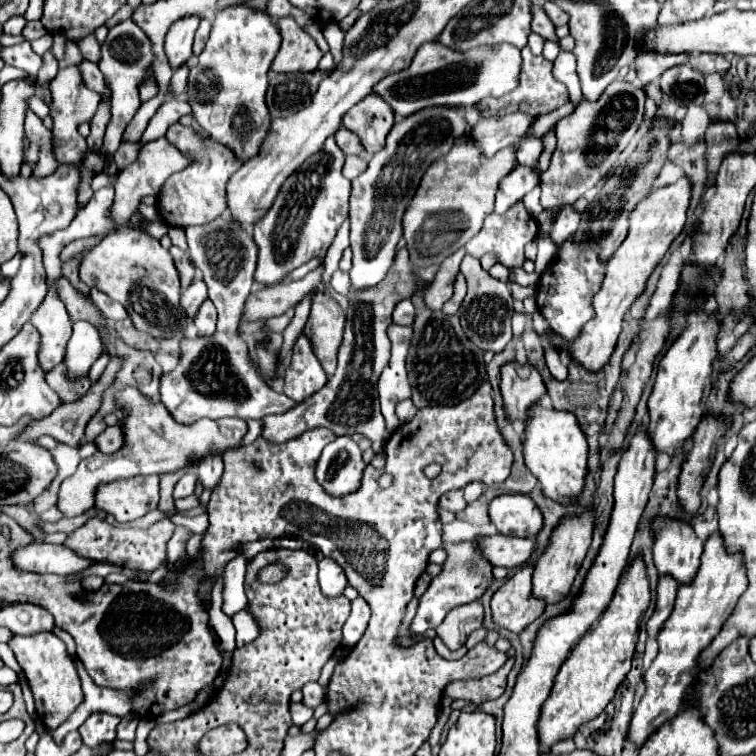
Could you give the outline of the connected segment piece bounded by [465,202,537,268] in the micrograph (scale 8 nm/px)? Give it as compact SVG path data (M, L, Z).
M517 202L515 206L511 206L505 214L489 214L483 222L483 228L479 230L477 236L473 236L465 248L471 256L481 258L483 254L491 252L497 256L497 262L507 266L507 268L521 268L525 262L525 244L535 240L537 236L537 222L531 218L529 210L525 208L523 202Z

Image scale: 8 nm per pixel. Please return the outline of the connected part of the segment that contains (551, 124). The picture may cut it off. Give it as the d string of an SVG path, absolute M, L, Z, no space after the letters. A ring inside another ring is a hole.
M567 102L567 104L563 104L561 108L557 108L555 112L547 114L547 116L539 116L539 118L531 124L529 136L533 136L533 138L543 138L551 128L555 128L555 124L557 124L563 116L573 114L573 110L575 110L575 104L573 104L573 102Z

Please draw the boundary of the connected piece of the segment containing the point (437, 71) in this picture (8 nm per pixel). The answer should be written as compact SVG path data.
M429 42L417 50L409 68L385 76L373 86L373 92L379 94L393 108L395 116L405 118L421 108L435 104L471 106L487 96L503 96L517 88L519 70L521 52L517 48L501 44L497 52L489 52L489 48L475 48L473 52L453 52L437 42Z

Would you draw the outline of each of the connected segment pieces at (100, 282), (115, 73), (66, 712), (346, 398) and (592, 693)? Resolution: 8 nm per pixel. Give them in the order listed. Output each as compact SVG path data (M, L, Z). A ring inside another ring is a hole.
M119 230L107 234L101 244L83 256L79 276L87 286L97 288L109 298L121 302L127 308L133 326L157 340L179 338L193 322L179 304L181 282L169 250L145 232Z
M123 20L109 30L101 46L101 60L97 64L105 76L107 86L111 88L111 122L107 126L105 140L103 140L105 154L113 154L117 150L117 144L121 140L125 126L131 122L133 114L141 106L137 88L147 78L147 68L151 66L151 60L153 60L153 54L151 54L149 38L145 38L145 32L137 24L133 24L133 20Z
M39 632L33 636L21 636L13 634L11 640L7 642L9 648L15 652L17 662L23 668L23 674L29 682L29 688L35 698L35 712L41 718L41 722L49 728L55 730L61 726L83 702L83 692L81 692L81 680L75 670L73 660L69 658L63 640L59 640L53 632Z
M403 248L395 254L393 268L389 270L389 276L377 284L377 288L367 288L365 292L355 292L349 296L349 308L347 308L347 326L345 336L339 348L337 358L337 370L325 384L325 388L311 398L303 400L301 404L295 404L291 410L283 414L271 414L263 418L263 432L265 440L271 444L281 444L285 440L293 440L301 436L303 432L325 426L337 436L351 436L353 432L363 434L373 442L375 454L383 454L383 448L387 444L387 428L385 420L377 408L377 380L381 376L381 370L389 362L389 348L391 342L387 338L387 326L391 324L391 312L395 304L403 298L411 298L413 292L421 290L421 282L413 276L411 264L409 264L409 252Z
M637 556L635 562L629 566L629 570L623 574L605 614L563 660L555 676L551 694L541 706L541 716L537 722L537 736L541 746L551 748L553 744L573 738L581 724L587 724L589 720L597 718L605 710L605 706L613 700L617 686L625 680L627 672L631 670L631 658L637 644L639 622L647 606L649 606L649 580L643 558Z

